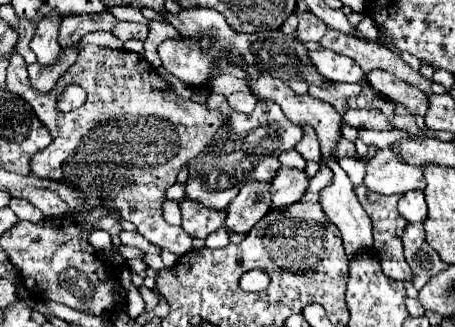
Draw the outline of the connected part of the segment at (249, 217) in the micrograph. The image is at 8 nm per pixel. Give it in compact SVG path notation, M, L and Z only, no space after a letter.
M269 182L245 184L239 196L225 210L225 228L235 234L249 232L257 224L257 220L261 220L267 212L269 212Z

